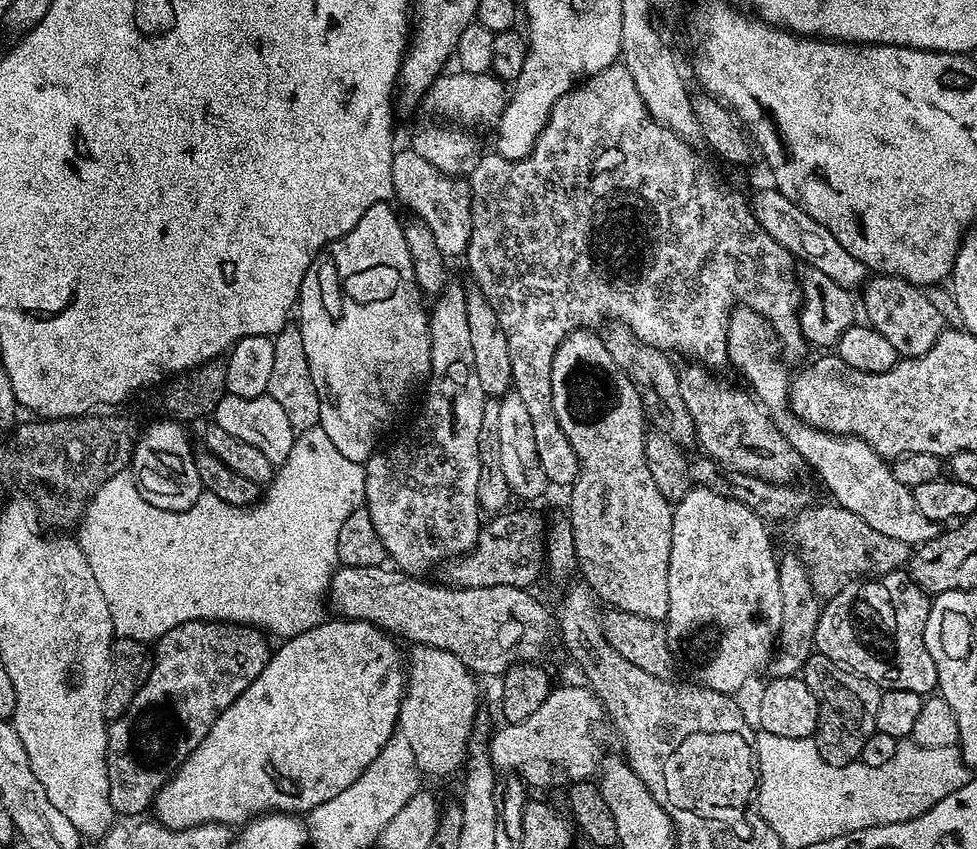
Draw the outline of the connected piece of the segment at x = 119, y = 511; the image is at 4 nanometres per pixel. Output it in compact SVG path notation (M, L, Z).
M317 426L301 431L297 435L294 446L290 446L290 454L286 458L286 462L275 469L262 498L250 508L230 506L230 502L222 502L222 498L214 498L214 494L201 491L194 506L190 506L188 511L167 512L161 508L150 506L150 502L146 502L146 498L142 498L136 485L136 477L132 475L131 471L125 470L107 477L98 486L98 490L89 498L88 504L82 510L84 521L80 524L78 543L86 554L86 562L90 562L90 570L106 598L106 606L110 606L112 631L117 637L125 636L135 640L155 642L162 634L166 634L166 630L174 630L174 626L179 624L185 624L191 620L218 620L255 626L261 630L267 630L273 637L276 635L280 636L279 638L287 638L302 634L306 630L324 623L326 619L324 604L326 608L328 583L332 580L332 573L338 567L338 530L342 530L346 518L350 518L350 514L354 514L354 510L358 510L363 504L364 465L350 462L350 458L344 457L334 447L334 442L330 442L330 438L326 438L326 430Z

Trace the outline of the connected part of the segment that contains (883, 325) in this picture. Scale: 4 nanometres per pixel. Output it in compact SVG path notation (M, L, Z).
M876 274L863 285L862 291L863 319L874 330L878 330L882 338L890 341L897 357L907 358L926 354L926 350L930 350L946 330L941 314L938 314L937 308L930 303L925 289L919 284L911 284L908 280L900 280L896 276Z

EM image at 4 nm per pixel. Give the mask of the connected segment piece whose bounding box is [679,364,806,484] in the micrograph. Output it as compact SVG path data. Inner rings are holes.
M696 364L690 366L679 375L682 399L696 427L696 444L704 447L708 451L705 453L725 469L750 474L766 482L792 484L795 476L805 471L806 465L798 450L786 442L772 417L743 387L719 384L712 380L711 371Z

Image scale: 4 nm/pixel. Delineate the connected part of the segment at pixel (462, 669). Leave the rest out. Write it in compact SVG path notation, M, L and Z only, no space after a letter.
M425 644L415 645L413 652L406 656L406 683L404 697L400 703L398 721L399 735L406 738L410 750L414 750L414 762L421 773L428 776L448 776L463 765L468 755L468 742L473 739L472 722L476 718L476 683L477 677L454 654L446 654L446 650L431 648Z

